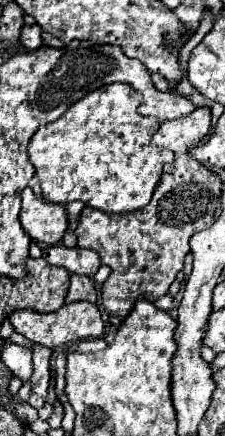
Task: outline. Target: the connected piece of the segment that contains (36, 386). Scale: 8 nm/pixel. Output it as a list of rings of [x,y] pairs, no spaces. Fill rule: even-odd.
[[[36,344],[32,348],[32,352],[34,352],[34,374],[30,378],[30,384],[32,384],[32,390],[36,394],[46,398],[48,388],[50,388],[50,356],[52,356],[52,350]]]

